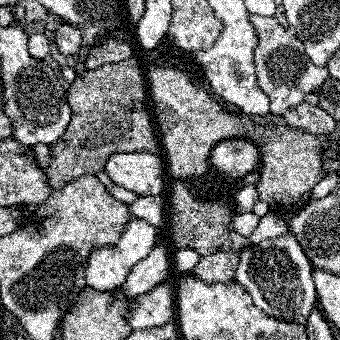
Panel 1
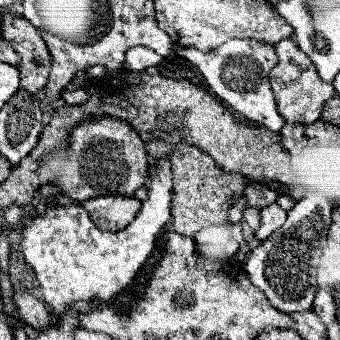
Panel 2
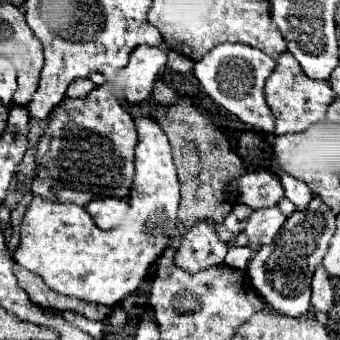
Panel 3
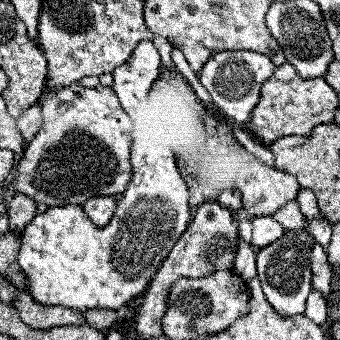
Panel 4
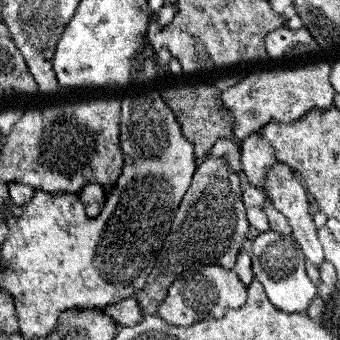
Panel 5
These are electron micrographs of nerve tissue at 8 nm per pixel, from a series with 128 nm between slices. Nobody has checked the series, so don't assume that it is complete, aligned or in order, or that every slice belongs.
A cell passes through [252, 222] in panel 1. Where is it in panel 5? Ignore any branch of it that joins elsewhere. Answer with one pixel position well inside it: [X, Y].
[258, 219]

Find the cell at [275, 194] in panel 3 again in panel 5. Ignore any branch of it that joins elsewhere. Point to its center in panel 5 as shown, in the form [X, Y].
[257, 153]

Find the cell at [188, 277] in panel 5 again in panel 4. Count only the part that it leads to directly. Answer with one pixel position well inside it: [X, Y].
[197, 307]

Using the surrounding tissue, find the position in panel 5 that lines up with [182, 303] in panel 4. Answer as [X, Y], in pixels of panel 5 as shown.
[179, 289]

